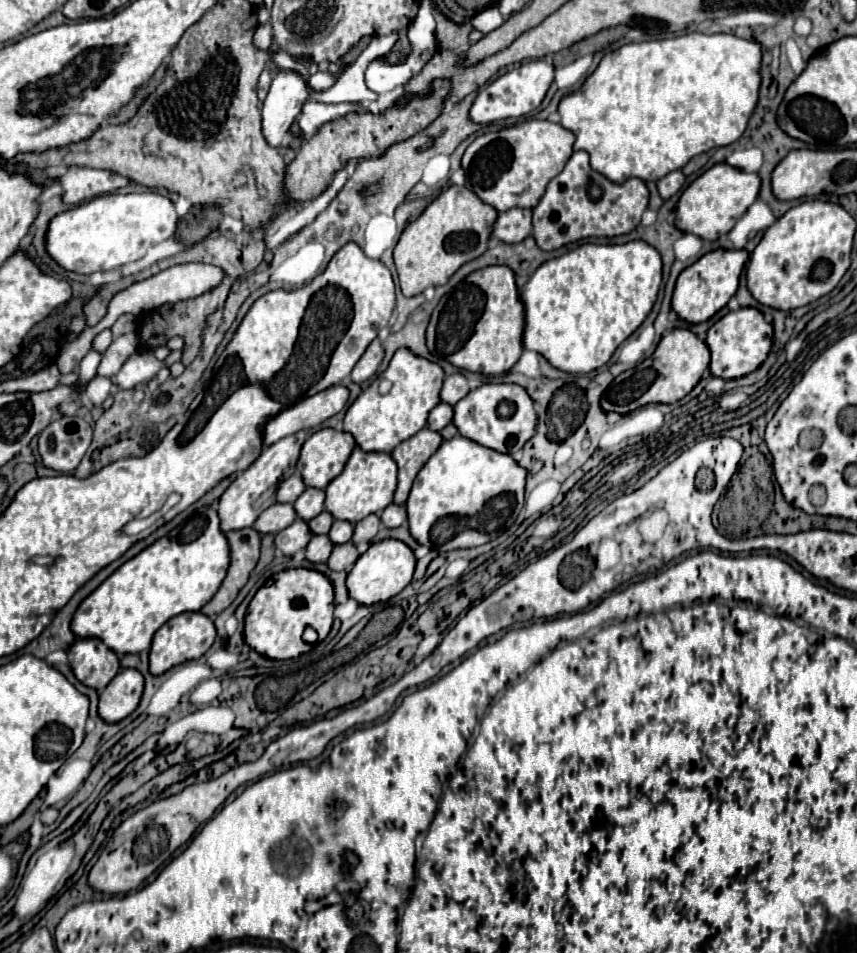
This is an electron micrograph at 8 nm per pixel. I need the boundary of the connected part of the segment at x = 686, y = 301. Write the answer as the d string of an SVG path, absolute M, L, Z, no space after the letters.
M712 250L688 266L676 282L672 296L672 310L686 322L706 322L718 310L722 310L728 300L736 294L740 284L740 274L748 262L750 254L746 250Z

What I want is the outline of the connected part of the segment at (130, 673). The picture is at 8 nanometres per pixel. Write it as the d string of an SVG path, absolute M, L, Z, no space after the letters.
M122 668L100 694L98 712L104 722L120 722L130 716L142 698L144 676L134 668Z

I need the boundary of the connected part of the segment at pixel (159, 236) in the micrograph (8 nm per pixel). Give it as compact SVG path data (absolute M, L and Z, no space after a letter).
M104 194L52 218L46 248L60 266L76 274L114 270L140 260L152 244L172 238L178 220L174 202L162 194Z

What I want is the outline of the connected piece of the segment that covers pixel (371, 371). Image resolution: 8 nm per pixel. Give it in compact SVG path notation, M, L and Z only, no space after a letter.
M374 340L374 342L366 348L366 352L364 352L364 356L358 360L358 364L354 366L354 370L352 370L352 374L350 374L350 380L352 380L354 384L362 384L362 382L370 380L370 378L376 374L378 366L380 366L380 362L382 362L382 356L384 356L384 350L382 350L380 342Z

